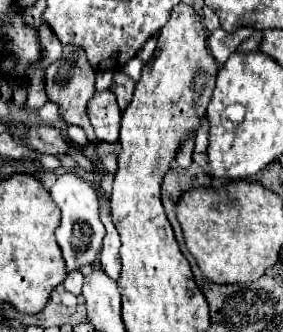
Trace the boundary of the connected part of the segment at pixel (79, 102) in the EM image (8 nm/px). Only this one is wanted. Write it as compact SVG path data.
M65 46L63 48L63 54L57 62L53 62L47 72L45 72L45 92L47 92L47 100L57 104L59 106L59 112L61 112L61 120L71 126L81 126L89 138L89 142L93 146L99 144L99 140L95 138L95 132L93 132L93 126L89 124L89 118L87 118L87 104L89 100L93 98L95 94L95 70L91 68L91 64L87 62L87 56L81 48L77 46Z

